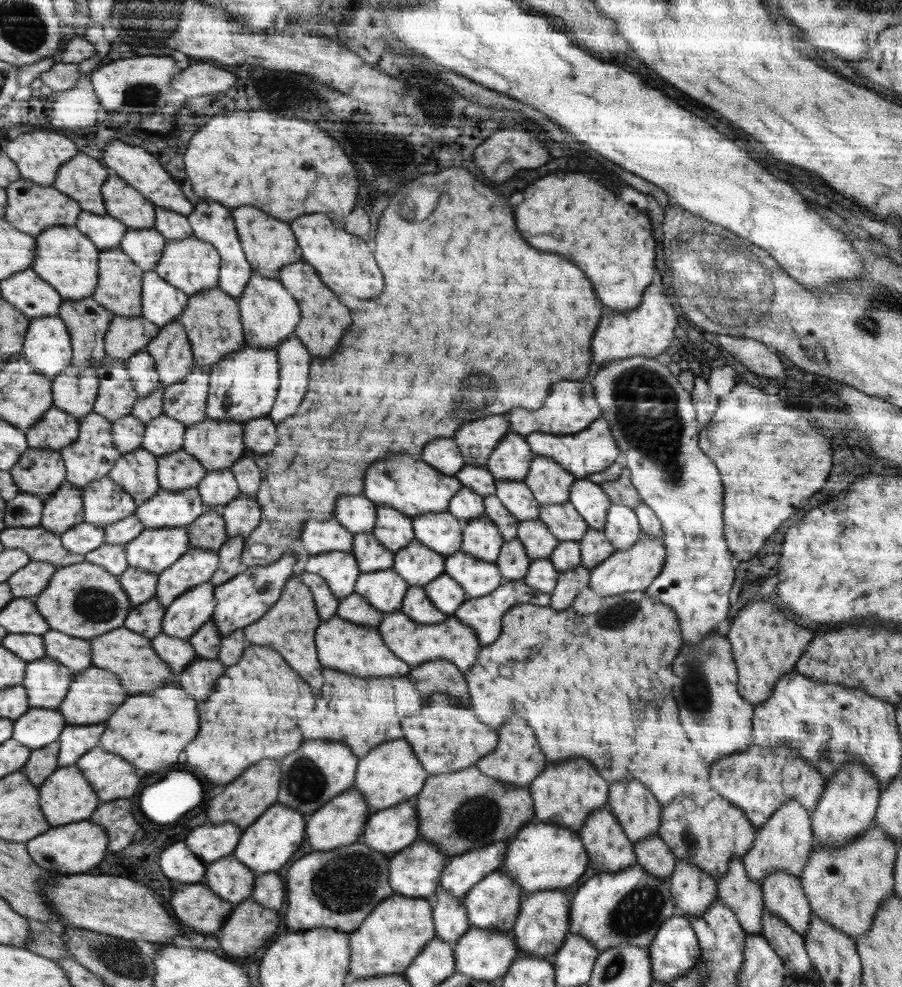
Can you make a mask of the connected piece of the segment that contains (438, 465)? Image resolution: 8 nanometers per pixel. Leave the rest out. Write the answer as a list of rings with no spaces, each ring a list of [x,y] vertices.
[[[434,438],[428,442],[428,450],[424,450],[422,460],[436,470],[447,475],[454,475],[464,466],[464,457],[454,439]]]

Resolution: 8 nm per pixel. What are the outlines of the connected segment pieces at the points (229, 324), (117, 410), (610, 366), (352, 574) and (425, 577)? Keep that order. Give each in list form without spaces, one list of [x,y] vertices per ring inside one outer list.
[[[219,286],[203,290],[192,295],[192,302],[187,302],[188,310],[184,318],[178,320],[184,325],[195,365],[207,373],[214,364],[218,364],[227,354],[235,353],[246,346],[239,302]]]
[[[105,356],[103,364],[96,369],[99,389],[93,411],[104,415],[112,422],[130,415],[140,394],[132,382],[126,363]]]
[[[642,355],[604,363],[596,372],[592,386],[596,390],[595,398],[602,408],[602,416],[608,421],[622,453],[624,466],[631,472],[631,484],[641,500],[655,512],[664,531],[665,563],[645,593],[672,607],[682,628],[684,642],[700,642],[705,634],[717,632],[718,624],[728,614],[728,592],[734,582],[734,572],[730,566],[732,554],[728,552],[722,532],[724,488],[714,462],[699,447],[701,426],[696,420],[692,397],[668,366]]]
[[[323,552],[311,555],[306,562],[306,572],[319,574],[341,601],[355,592],[355,582],[361,573],[353,553]]]
[[[414,540],[395,552],[392,568],[405,578],[409,586],[422,587],[446,572],[446,556]]]

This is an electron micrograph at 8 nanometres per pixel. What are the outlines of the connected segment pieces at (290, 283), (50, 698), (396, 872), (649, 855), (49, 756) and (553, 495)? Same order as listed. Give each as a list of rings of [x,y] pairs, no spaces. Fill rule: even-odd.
[[[296,262],[292,266],[284,266],[284,270],[280,270],[278,276],[280,282],[284,282],[284,286],[292,293],[301,310],[301,319],[296,325],[294,335],[307,347],[307,350],[318,346],[312,350],[312,354],[322,358],[332,358],[332,354],[340,350],[340,342],[344,342],[344,332],[352,330],[352,310],[344,306],[340,298],[320,282],[316,270],[312,270],[308,262]]]
[[[44,656],[28,662],[21,686],[28,696],[28,708],[56,709],[71,689],[74,674],[56,659]]]
[[[418,839],[406,849],[390,856],[389,882],[396,895],[423,897],[432,899],[441,884],[441,873],[450,862],[450,858],[433,842]]]
[[[654,833],[633,844],[637,864],[644,867],[653,877],[668,879],[674,872],[677,860],[670,847]]]
[[[58,740],[52,745],[46,745],[39,749],[31,749],[31,756],[21,772],[26,774],[36,786],[42,786],[44,782],[58,767],[58,753],[60,744]]]
[[[536,456],[523,482],[531,487],[540,506],[544,506],[568,502],[575,480],[575,474],[560,466],[554,459]]]

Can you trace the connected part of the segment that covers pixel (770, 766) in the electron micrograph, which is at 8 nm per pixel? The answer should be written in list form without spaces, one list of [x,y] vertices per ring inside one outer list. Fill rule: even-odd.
[[[752,745],[740,754],[713,761],[710,783],[720,796],[744,812],[757,833],[785,800],[796,799],[804,809],[813,811],[824,792],[826,782],[815,766],[788,746],[762,749]]]

